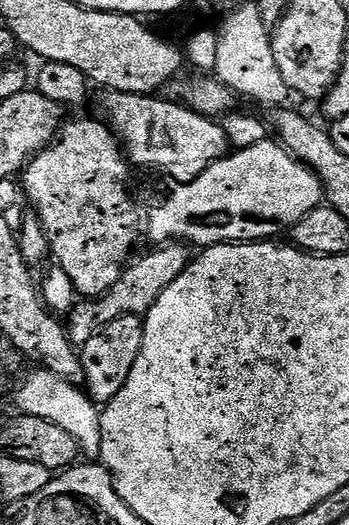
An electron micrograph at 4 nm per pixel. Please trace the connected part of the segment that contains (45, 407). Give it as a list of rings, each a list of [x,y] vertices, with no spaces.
[[[32,372],[36,373],[30,374],[16,393],[16,405],[20,408],[17,410],[23,416],[46,419],[46,423],[54,423],[57,427],[62,427],[62,431],[74,435],[80,452],[85,458],[99,458],[102,447],[101,410],[88,398],[87,392],[79,384],[62,381],[53,373]]]

